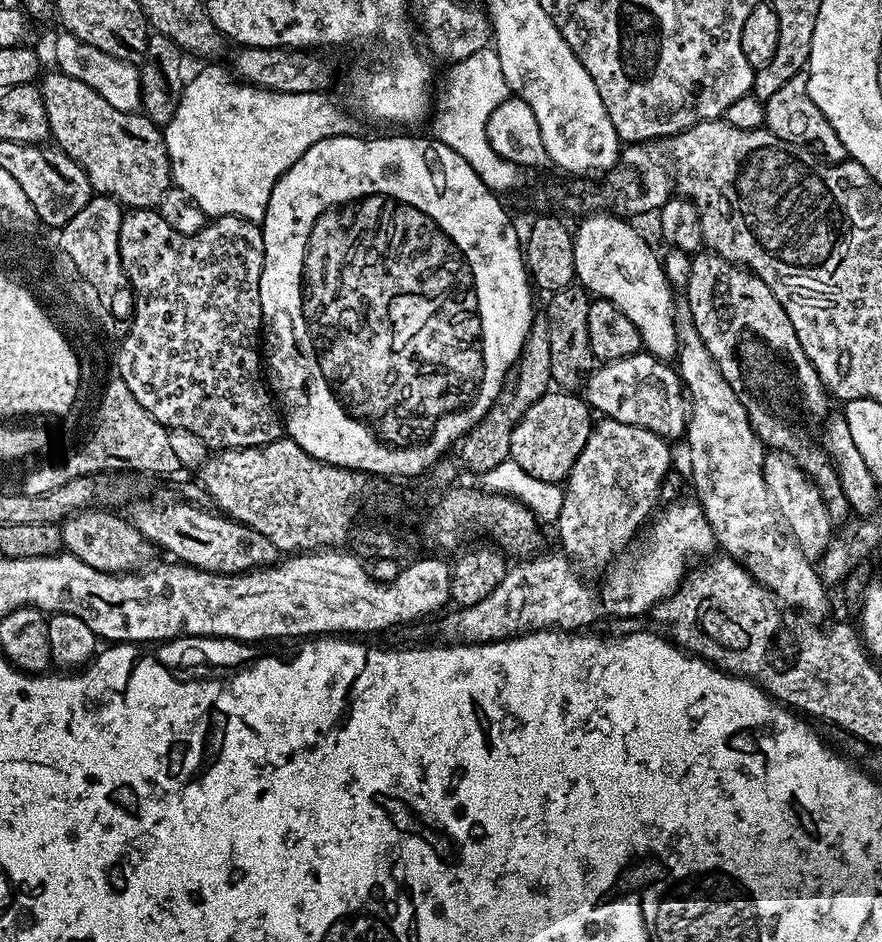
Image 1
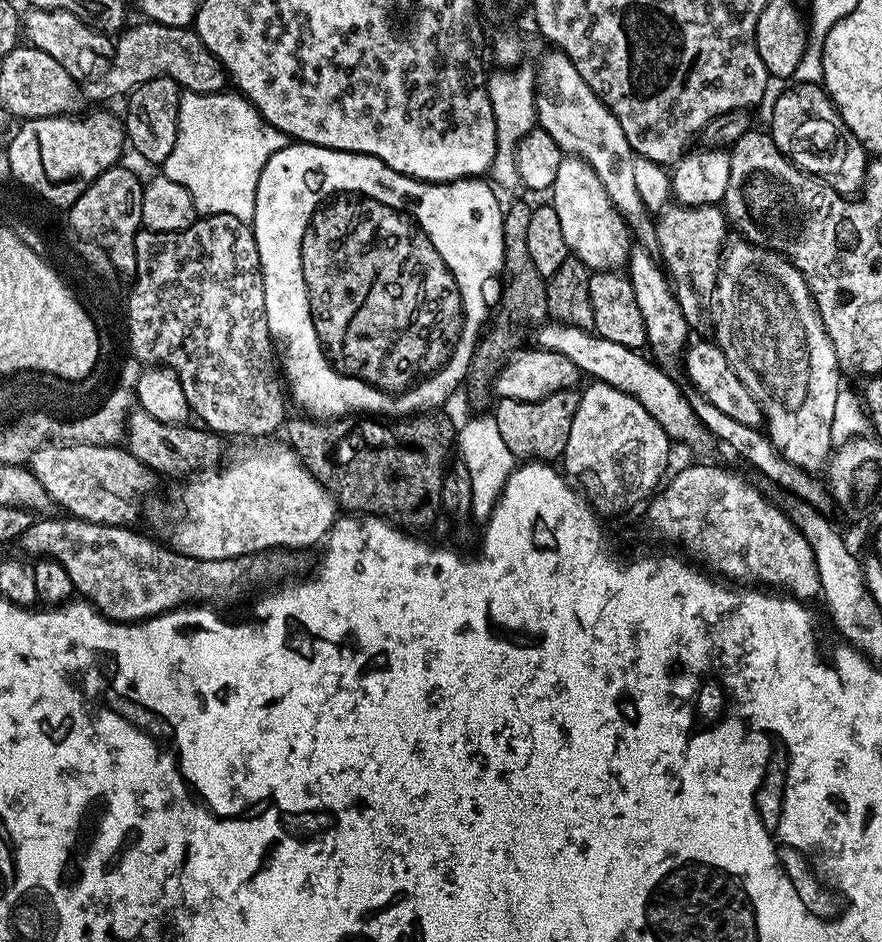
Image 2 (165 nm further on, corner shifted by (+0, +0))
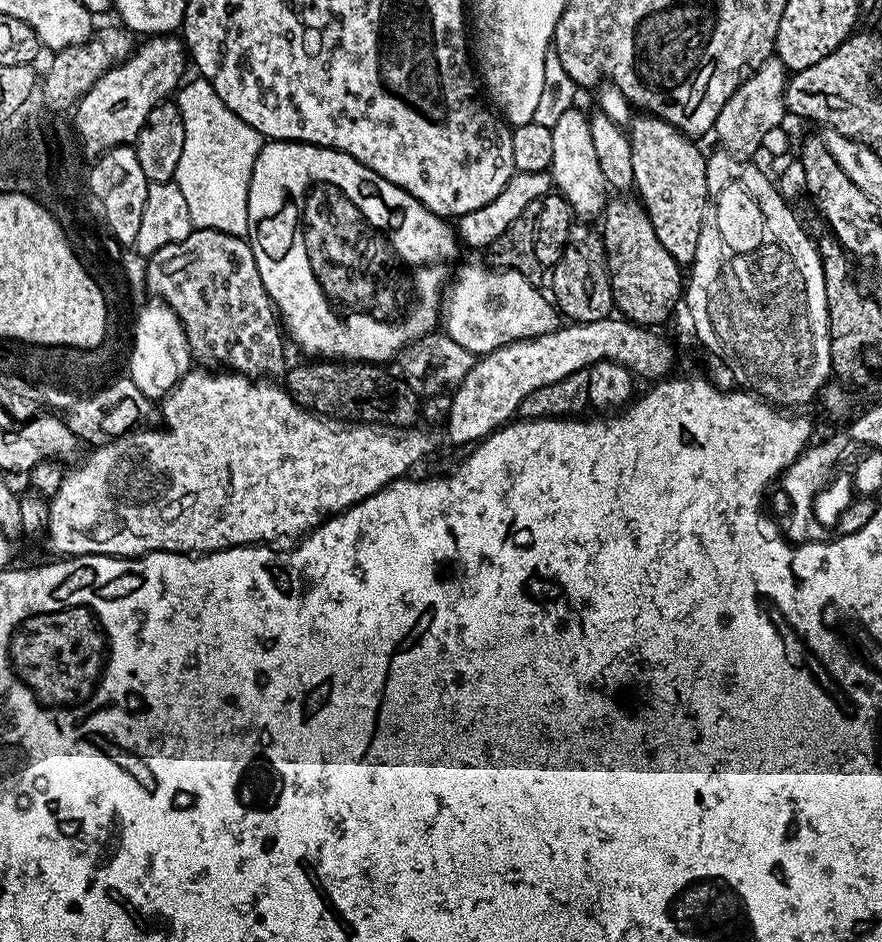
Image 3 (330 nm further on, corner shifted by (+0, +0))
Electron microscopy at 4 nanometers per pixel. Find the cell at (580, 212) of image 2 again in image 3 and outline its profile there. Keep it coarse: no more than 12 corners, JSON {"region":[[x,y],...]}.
{"region":[[566,110],[550,127],[550,175],[577,217],[599,217],[610,189],[588,116]]}

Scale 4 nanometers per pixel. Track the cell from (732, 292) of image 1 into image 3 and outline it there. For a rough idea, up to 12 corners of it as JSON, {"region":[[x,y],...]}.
{"region":[[633,115],[632,183],[658,242],[691,265],[708,161],[670,122]]}

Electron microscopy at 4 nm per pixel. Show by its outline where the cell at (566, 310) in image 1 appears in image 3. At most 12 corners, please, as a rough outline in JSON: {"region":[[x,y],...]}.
{"region":[[573,223],[551,299],[578,324],[614,312],[604,237]]}

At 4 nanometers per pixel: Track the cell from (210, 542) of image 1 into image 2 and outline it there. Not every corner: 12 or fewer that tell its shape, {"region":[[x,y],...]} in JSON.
{"region":[[49,442],[30,467],[69,517],[135,525],[158,481],[127,447]]}

